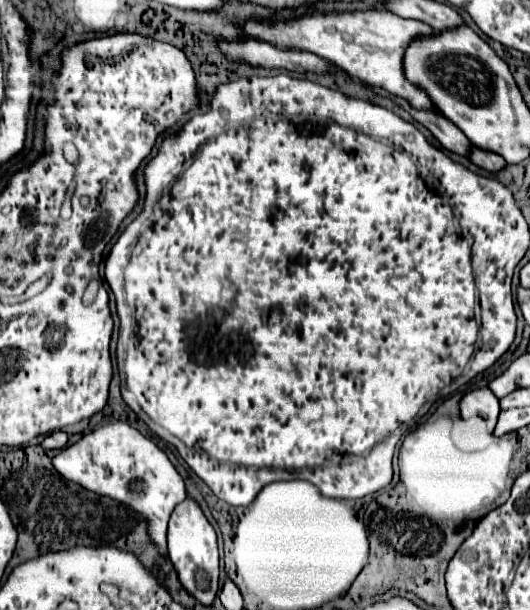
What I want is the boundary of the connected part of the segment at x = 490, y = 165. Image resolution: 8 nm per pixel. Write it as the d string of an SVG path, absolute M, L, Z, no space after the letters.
M472 147L472 153L470 153L470 161L486 171L502 171L506 167L506 161L492 153L492 151L484 151L484 149L478 149L478 147Z

